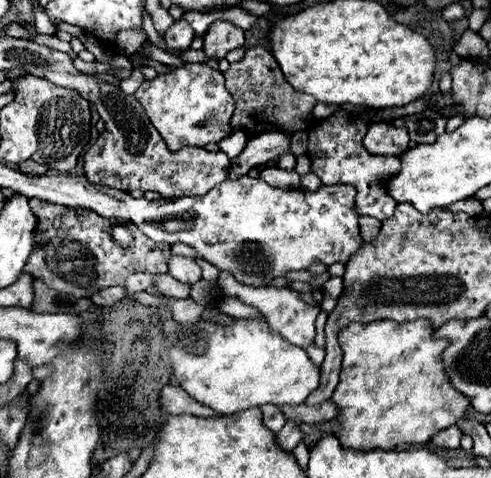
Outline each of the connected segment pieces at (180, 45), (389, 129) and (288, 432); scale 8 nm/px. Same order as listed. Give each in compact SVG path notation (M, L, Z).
M184 19L174 21L172 27L170 27L170 29L166 31L166 35L164 35L168 47L172 47L172 49L188 49L194 37L196 37L194 29L192 29L190 23L184 21Z
M388 121L370 123L364 147L372 155L402 155L408 149L408 131L404 127L394 127Z
M288 421L278 433L276 433L276 445L280 447L280 449L284 449L284 451L292 451L296 445L298 445L298 441L302 439L302 431L298 429L298 423L292 423L292 421Z

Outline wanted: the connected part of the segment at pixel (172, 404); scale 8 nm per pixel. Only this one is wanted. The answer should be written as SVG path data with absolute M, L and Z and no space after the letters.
M172 383L164 385L160 389L160 407L170 415L180 415L180 413L190 413L190 415L198 415L198 417L216 415L210 407L198 403L182 387L172 385Z

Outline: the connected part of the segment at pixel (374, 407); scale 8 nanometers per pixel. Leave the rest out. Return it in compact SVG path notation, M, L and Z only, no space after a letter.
M372 321L368 325L354 323L344 327L338 333L338 341L342 347L342 371L340 371L340 383L336 385L330 401L340 409L336 415L336 421L340 423L340 431L336 433L338 441L344 447L356 449L356 451L372 451L372 449L394 449L398 445L408 443L426 443L430 441L438 431L456 425L470 401L460 391L456 391L446 373L444 365L440 361L440 355L446 347L446 339L434 339L432 329L428 321L408 321L408 323L396 323L396 321Z

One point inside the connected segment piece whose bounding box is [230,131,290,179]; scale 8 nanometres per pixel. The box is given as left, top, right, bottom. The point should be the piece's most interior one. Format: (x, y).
(268, 146)

